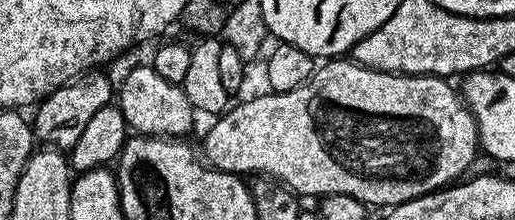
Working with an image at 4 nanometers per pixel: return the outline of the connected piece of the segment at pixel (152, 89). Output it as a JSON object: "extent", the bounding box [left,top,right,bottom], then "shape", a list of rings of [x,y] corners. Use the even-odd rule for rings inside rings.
{"extent":[118,63,194,138],"shape":[[[147,63],[132,68],[118,84],[118,106],[126,118],[129,129],[142,136],[163,136],[184,138],[192,128],[194,109],[190,98],[186,98],[183,87],[174,82],[166,82]]]}

